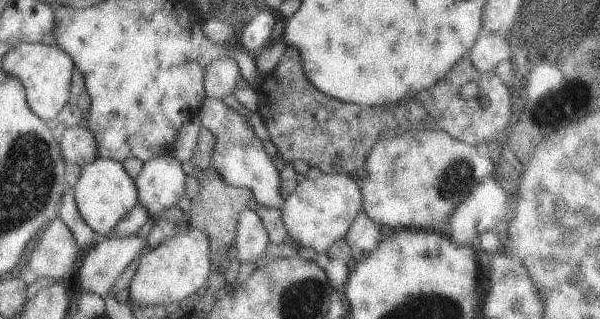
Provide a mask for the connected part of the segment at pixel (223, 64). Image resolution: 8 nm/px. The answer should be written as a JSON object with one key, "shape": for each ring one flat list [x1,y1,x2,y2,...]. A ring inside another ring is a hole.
{"shape":[[222,55,213,60,205,70,204,84,208,97,221,100,234,93,241,80,240,68,233,57]]}

